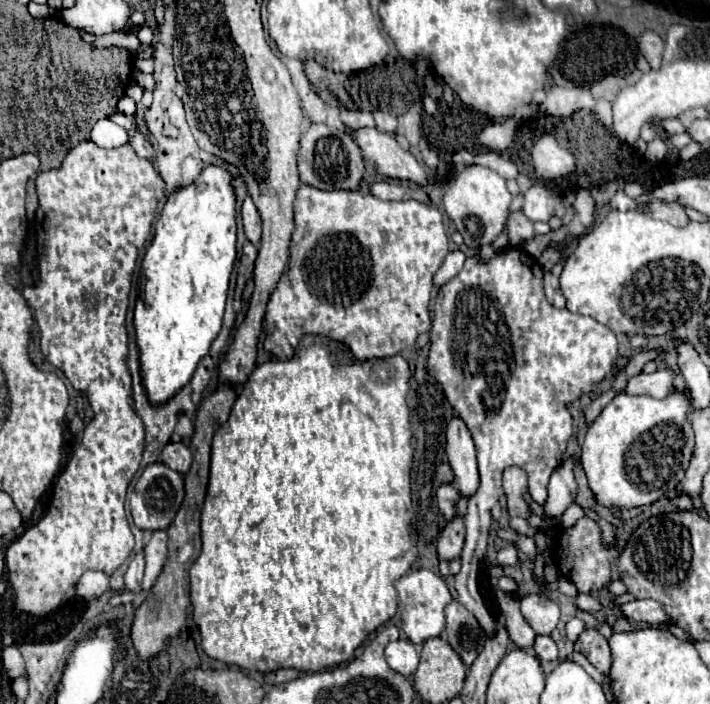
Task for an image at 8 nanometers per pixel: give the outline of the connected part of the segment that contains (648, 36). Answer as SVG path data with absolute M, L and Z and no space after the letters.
M646 31L640 39L640 53L646 57L646 61L654 71L660 69L662 51L664 51L664 41L660 39L660 35L654 31Z

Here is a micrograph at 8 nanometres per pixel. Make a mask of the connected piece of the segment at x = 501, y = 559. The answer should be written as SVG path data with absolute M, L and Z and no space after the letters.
M504 547L504 549L500 549L498 551L498 563L500 565L514 565L518 561L518 557L516 557L516 549L514 547Z

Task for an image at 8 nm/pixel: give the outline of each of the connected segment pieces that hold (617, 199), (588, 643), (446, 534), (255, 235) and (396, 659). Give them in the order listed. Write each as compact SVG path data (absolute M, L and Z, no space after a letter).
M618 191L614 195L614 199L610 201L610 205L620 211L636 211L638 209L638 201L634 197L628 197L624 191Z
M584 629L580 633L580 637L574 643L574 649L580 651L584 657L588 657L588 661L602 673L608 675L610 673L610 665L612 665L612 655L610 655L610 647L608 647L608 639L604 635L598 633L598 629Z
M458 515L454 521L450 521L438 541L438 559L440 561L452 561L460 559L464 547L464 521Z
M246 197L242 203L242 223L244 223L244 233L246 237L258 245L260 243L260 233L262 233L262 221L260 221L260 213L254 207L252 199Z
M398 639L398 641L388 643L388 647L384 651L384 657L386 657L388 665L404 677L408 677L416 671L418 659L420 659L416 647L408 639Z

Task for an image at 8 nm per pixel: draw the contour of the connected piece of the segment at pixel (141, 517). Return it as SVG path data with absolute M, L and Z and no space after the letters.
M152 463L144 469L142 477L138 479L136 487L134 487L134 497L130 499L130 511L132 511L132 519L134 525L138 529L148 529L148 531L158 531L158 529L168 529L168 525L172 523L182 499L184 499L184 481L182 475L172 471L170 467L166 467L164 463Z

